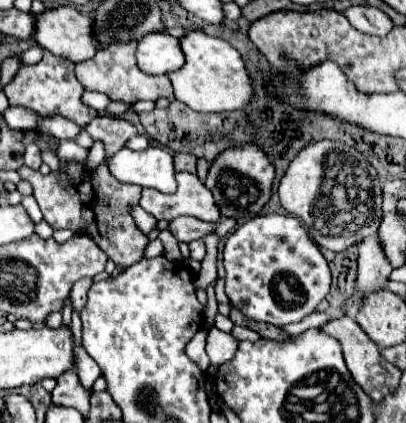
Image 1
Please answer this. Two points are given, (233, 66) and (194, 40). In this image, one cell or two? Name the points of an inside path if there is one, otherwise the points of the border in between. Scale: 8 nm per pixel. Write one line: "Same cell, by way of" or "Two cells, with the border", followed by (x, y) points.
Same cell, by way of (227, 60)

